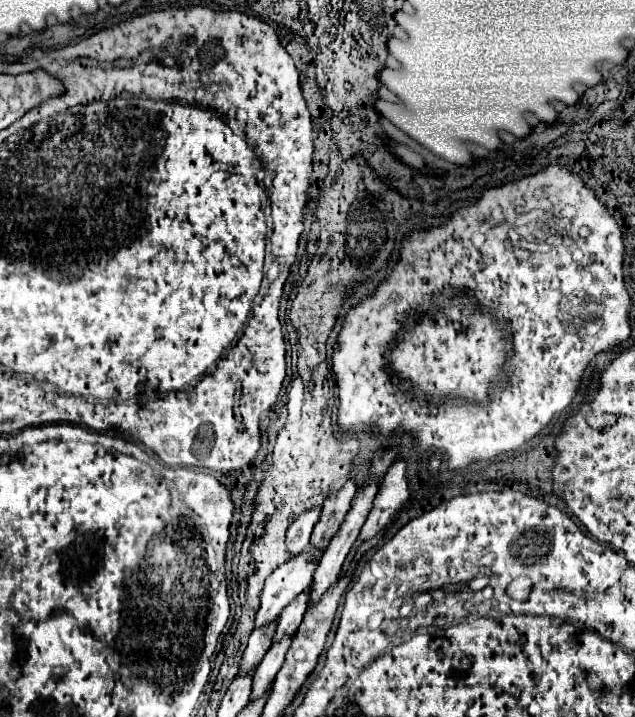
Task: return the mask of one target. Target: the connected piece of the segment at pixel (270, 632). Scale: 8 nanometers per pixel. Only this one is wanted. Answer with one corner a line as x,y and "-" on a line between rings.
276,621
264,625
264,627
256,627
248,639
248,647
244,651
244,659
240,665
240,671
250,671
256,665
260,665
264,653
270,649
272,639
276,633

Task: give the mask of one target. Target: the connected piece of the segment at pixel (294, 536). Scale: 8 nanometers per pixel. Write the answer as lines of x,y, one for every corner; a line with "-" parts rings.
312,507
292,521
286,533
286,545
292,551
292,555
298,555
300,551
304,551
310,545
310,535
312,535
314,525
320,519
320,511
322,511
320,507

